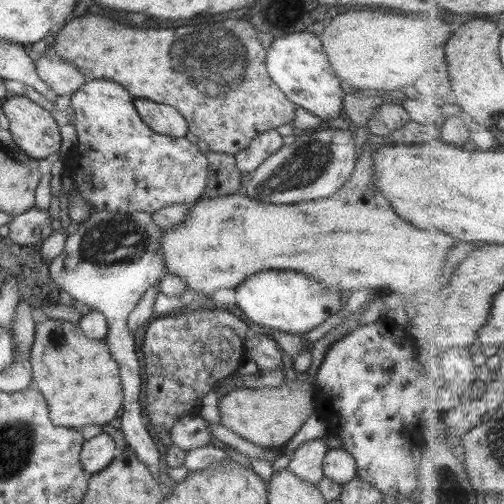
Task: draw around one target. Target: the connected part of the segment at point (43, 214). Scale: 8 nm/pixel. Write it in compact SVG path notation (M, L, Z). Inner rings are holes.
M34 207L23 214L13 215L13 220L8 224L10 241L16 246L42 245L53 234L48 211Z

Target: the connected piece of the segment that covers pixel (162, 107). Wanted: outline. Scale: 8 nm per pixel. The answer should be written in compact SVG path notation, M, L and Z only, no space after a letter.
M135 98L134 106L140 118L156 134L182 138L188 134L189 126L186 119L173 106L152 102L143 98Z

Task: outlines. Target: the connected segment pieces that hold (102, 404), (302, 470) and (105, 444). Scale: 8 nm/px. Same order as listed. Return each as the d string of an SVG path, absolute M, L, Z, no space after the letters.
M62 319L38 323L35 332L35 341L31 347L31 382L44 395L49 418L54 426L82 430L90 424L100 426L114 420L122 409L124 395L120 366L110 356L108 346L102 340L88 338L78 326Z
M322 438L308 440L308 442L300 444L293 452L293 458L287 468L294 476L302 478L304 482L317 485L320 479L325 476L323 462L327 450Z
M106 432L86 440L81 450L81 463L86 472L94 474L104 470L118 453L116 444Z

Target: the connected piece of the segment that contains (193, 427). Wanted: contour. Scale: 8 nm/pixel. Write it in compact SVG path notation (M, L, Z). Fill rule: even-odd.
M201 416L180 418L169 429L169 440L185 451L208 446L212 442L208 424Z

